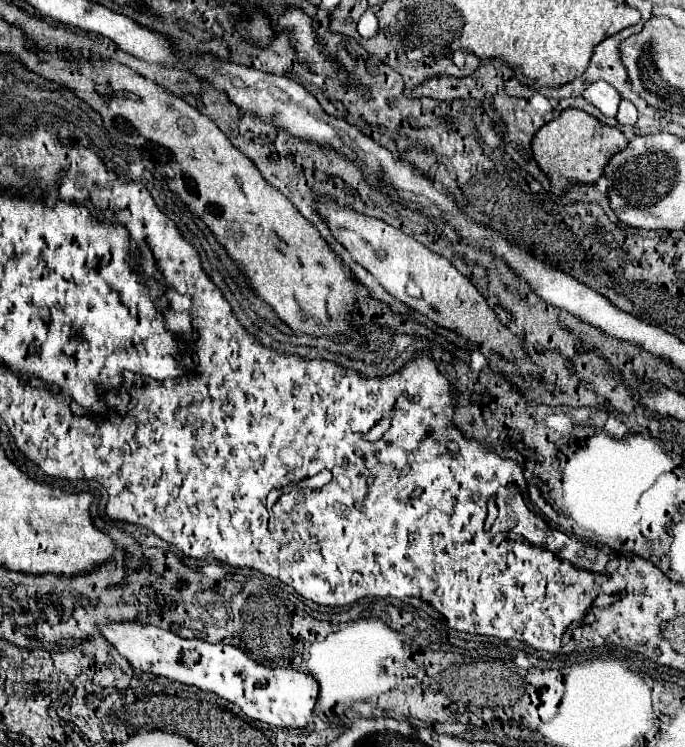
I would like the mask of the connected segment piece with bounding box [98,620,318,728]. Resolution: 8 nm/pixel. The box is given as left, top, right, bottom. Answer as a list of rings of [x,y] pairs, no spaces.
[[[140,622],[98,624],[98,632],[136,670],[164,676],[188,686],[198,686],[236,704],[246,716],[280,728],[304,728],[318,698],[318,684],[312,676],[292,668],[266,668],[256,664],[236,646],[184,640],[174,632]]]

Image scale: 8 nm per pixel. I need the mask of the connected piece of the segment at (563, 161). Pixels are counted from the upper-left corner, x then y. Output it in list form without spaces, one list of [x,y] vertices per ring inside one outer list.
[[[576,108],[560,112],[560,116],[550,120],[546,126],[542,126],[542,130],[536,132],[532,142],[534,158],[538,166],[550,176],[556,194],[562,194],[564,186],[570,182],[596,182],[600,176],[604,176],[604,168],[610,158],[622,152],[626,146],[628,140],[618,128],[606,126],[594,116]]]

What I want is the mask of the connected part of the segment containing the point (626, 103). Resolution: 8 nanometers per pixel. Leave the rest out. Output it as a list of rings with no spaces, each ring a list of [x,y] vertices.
[[[622,100],[622,102],[620,102],[620,108],[618,108],[618,114],[616,114],[616,120],[618,120],[620,124],[636,126],[636,120],[638,120],[638,110],[636,110],[636,106],[634,106],[630,100]]]

